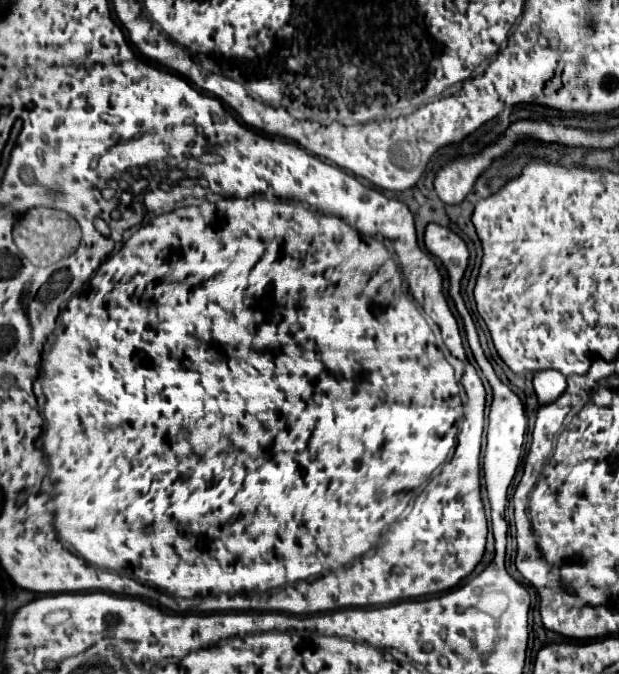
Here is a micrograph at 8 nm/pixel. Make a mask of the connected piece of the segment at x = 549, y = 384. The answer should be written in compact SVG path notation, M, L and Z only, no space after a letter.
M543 370L535 374L533 386L539 398L539 404L549 404L563 394L563 390L567 388L567 382L565 382L565 376L559 376L559 372Z

